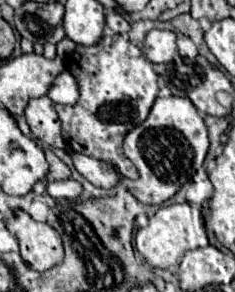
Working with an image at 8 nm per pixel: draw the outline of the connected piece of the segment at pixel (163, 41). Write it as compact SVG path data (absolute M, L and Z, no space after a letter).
M150 31L144 41L144 55L152 63L170 63L174 55L178 53L176 49L176 35L172 31Z

